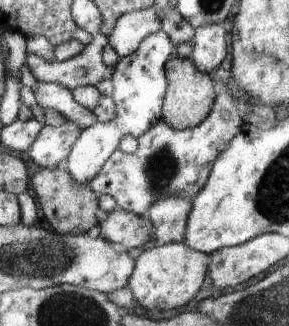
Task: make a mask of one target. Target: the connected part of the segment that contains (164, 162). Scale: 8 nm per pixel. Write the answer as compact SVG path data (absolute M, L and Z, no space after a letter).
M216 82L212 108L196 128L174 130L161 120L158 121L136 138L136 150L133 153L114 151L87 185L94 194L110 196L116 202L114 210L129 212L141 219L145 219L148 206L160 196L176 194L194 198L204 186L216 156L220 156L228 146L228 141L240 132L240 125L244 121L238 113L232 92L224 82Z

